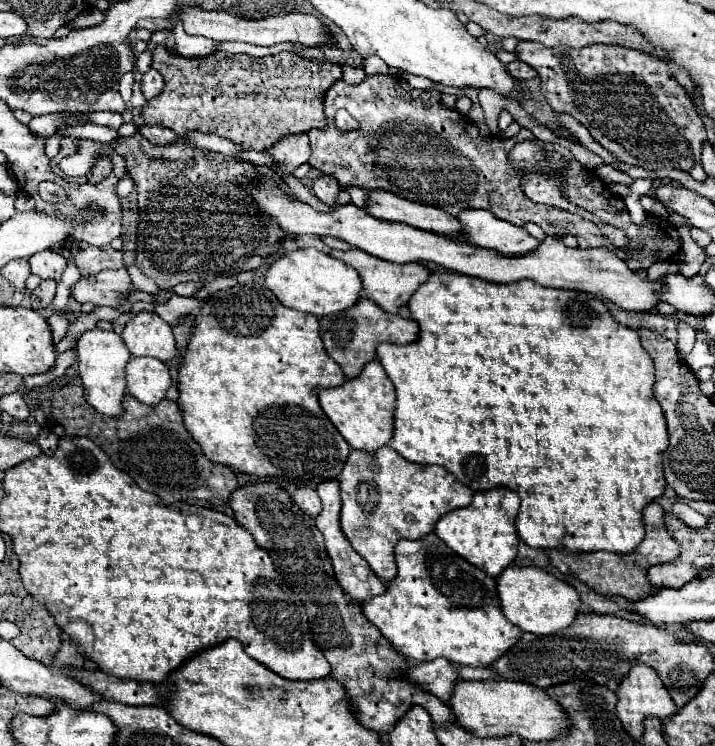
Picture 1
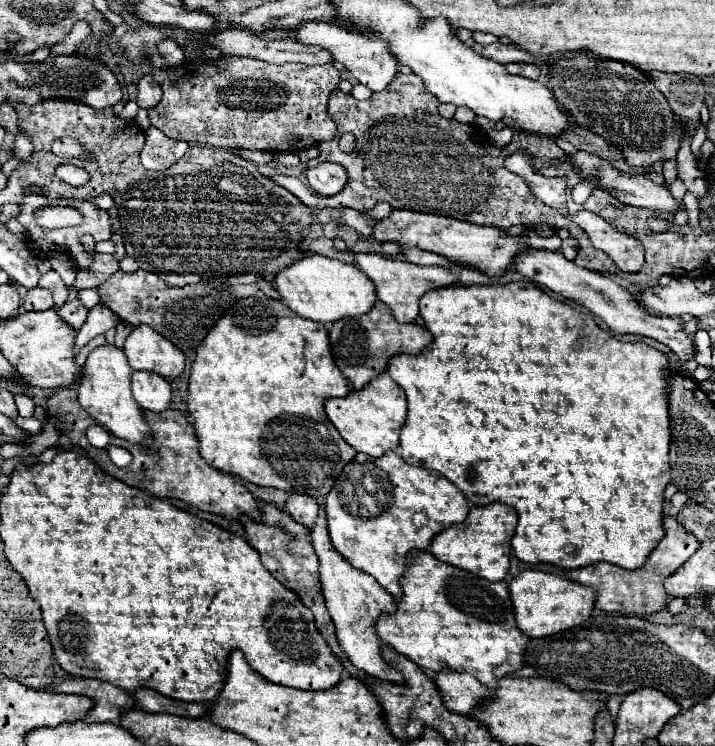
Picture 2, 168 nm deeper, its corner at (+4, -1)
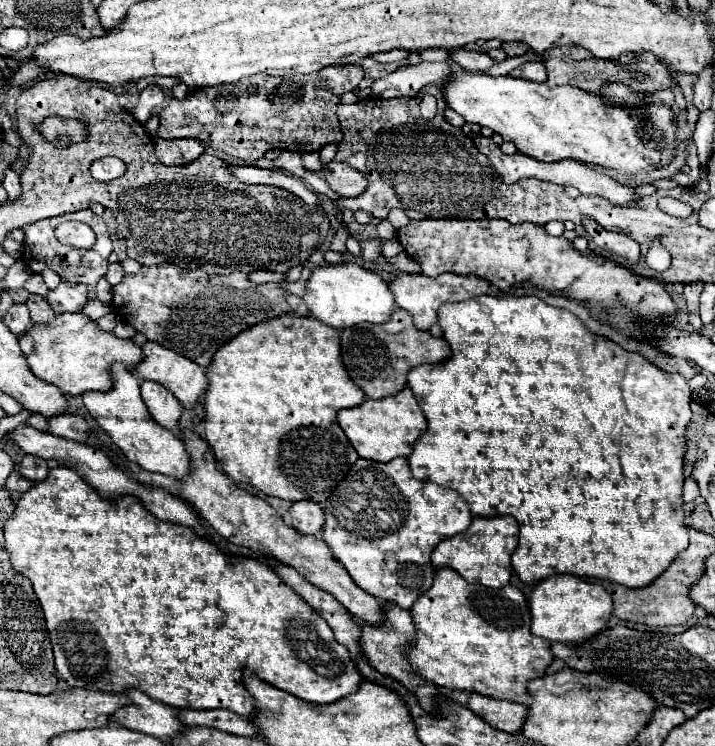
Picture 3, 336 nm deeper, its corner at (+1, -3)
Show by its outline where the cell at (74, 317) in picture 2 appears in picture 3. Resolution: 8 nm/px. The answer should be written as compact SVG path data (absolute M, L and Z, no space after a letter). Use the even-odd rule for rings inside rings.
M93 299L93 301L89 301L89 303L83 307L81 313L87 315L87 317L91 317L91 321L97 321L97 319L101 319L103 315L107 315L109 311L111 311L111 307L109 307L107 303Z

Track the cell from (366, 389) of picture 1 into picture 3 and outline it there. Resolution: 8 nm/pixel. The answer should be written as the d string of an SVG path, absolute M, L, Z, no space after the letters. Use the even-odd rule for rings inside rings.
M409 387L385 399L365 399L365 403L357 407L341 409L337 413L337 421L355 451L359 453L359 457L381 463L387 463L395 457L409 457L415 439L427 429L425 415L421 413Z

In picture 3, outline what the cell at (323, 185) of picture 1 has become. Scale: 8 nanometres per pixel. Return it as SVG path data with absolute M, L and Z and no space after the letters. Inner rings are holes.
M331 161L325 165L323 177L325 177L327 185L341 197L357 197L367 187L365 177L357 169L349 167L345 163L337 163L337 161Z

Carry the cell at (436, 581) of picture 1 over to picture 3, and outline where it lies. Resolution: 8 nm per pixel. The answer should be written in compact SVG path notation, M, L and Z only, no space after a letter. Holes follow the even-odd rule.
M441 567L435 571L435 579L429 591L425 591L413 605L411 617L415 623L415 639L409 647L405 647L405 655L409 665L415 673L423 679L451 687L461 691L477 691L481 695L493 699L507 699L515 703L529 703L527 695L527 681L543 677L547 665L553 661L549 651L549 641L531 635L531 615L521 589L513 585L505 585L501 589L485 587L483 599L483 585L467 583L459 573L449 567Z

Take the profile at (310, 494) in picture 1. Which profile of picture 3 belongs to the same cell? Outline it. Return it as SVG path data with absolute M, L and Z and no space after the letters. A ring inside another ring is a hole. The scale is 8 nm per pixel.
M295 501L289 509L293 529L305 535L317 535L325 523L325 513L315 501Z

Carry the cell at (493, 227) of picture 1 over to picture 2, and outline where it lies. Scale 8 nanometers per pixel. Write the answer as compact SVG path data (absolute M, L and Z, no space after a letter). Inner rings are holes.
M526 249L524 255L518 255L518 259L512 267L514 267L514 271L528 277L532 283L538 283L538 285L562 295L564 299L586 307L590 313L598 315L614 333L632 333L632 335L656 339L656 341L664 343L666 347L670 347L680 357L680 361L686 361L686 363L694 361L694 335L686 335L682 329L682 323L678 319L650 315L612 277L578 267L574 261L568 261L562 253L544 251L544 249Z

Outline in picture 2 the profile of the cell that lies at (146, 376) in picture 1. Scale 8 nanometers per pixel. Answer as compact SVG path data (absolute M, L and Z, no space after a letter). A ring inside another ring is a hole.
M150 371L132 373L132 393L138 405L146 411L160 413L170 407L170 399L172 399L170 383L166 383L166 379Z

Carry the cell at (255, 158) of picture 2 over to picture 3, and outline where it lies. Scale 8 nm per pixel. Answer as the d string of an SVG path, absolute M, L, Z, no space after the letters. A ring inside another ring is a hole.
M281 151L279 157L273 161L275 167L287 175L293 175L293 177L305 177L305 169L301 165L301 155L299 153L293 153L293 151Z

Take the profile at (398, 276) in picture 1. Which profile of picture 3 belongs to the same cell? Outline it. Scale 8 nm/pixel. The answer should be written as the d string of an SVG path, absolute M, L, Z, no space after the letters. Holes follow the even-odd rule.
M401 273L395 275L389 281L389 289L393 293L395 303L409 311L413 317L413 325L417 329L429 329L433 323L437 323L437 309L447 301L465 301L475 295L483 295L489 291L489 281L477 277L477 275L453 275L443 273L439 277L425 277L423 273Z

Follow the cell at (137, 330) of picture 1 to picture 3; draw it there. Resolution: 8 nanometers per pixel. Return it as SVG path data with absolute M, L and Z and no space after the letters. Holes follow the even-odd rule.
M145 341L141 345L141 351L143 351L143 361L139 361L135 367L135 373L139 379L151 379L151 381L161 383L185 407L193 407L203 397L203 393L207 389L207 377L205 377L205 371L197 363L193 363L187 357L181 357L179 353L173 353L171 349L165 349L153 341Z

